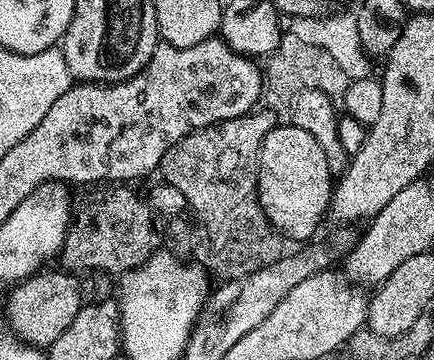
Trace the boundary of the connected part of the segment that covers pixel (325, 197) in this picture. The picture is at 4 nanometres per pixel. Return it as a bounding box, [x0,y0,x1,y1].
[257,124,334,244]

